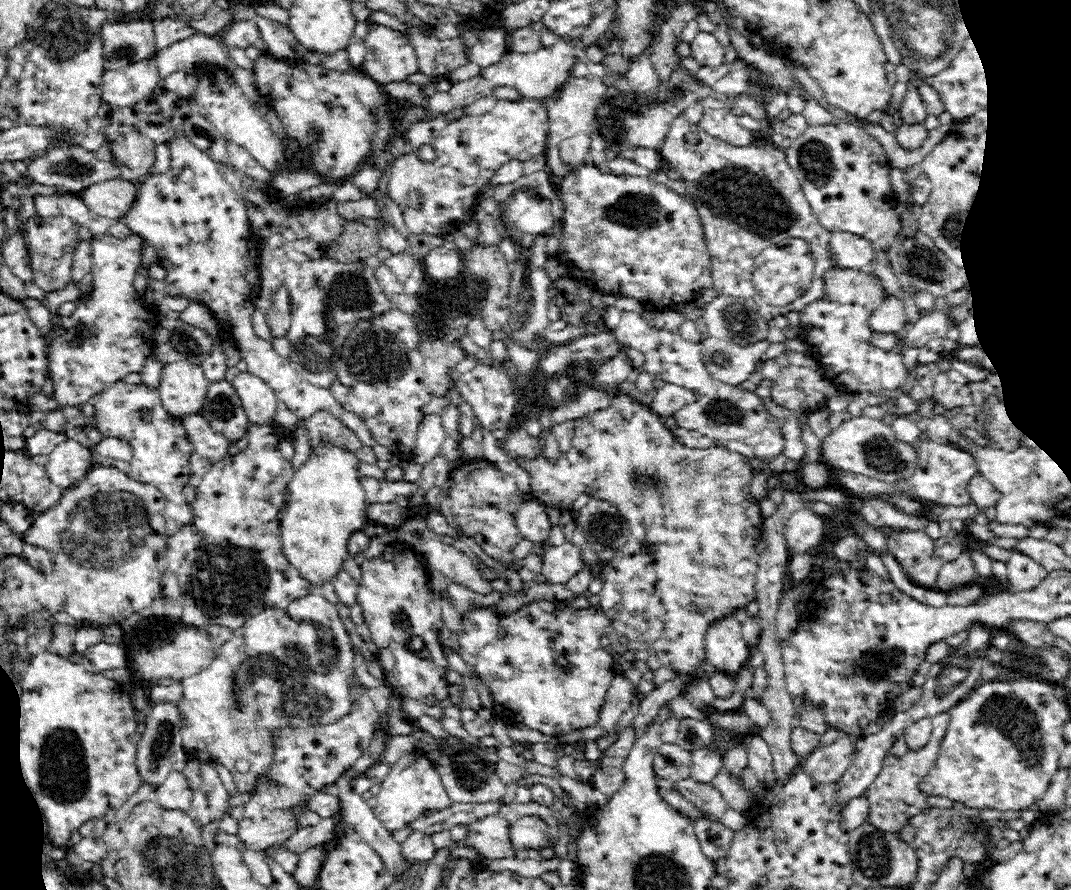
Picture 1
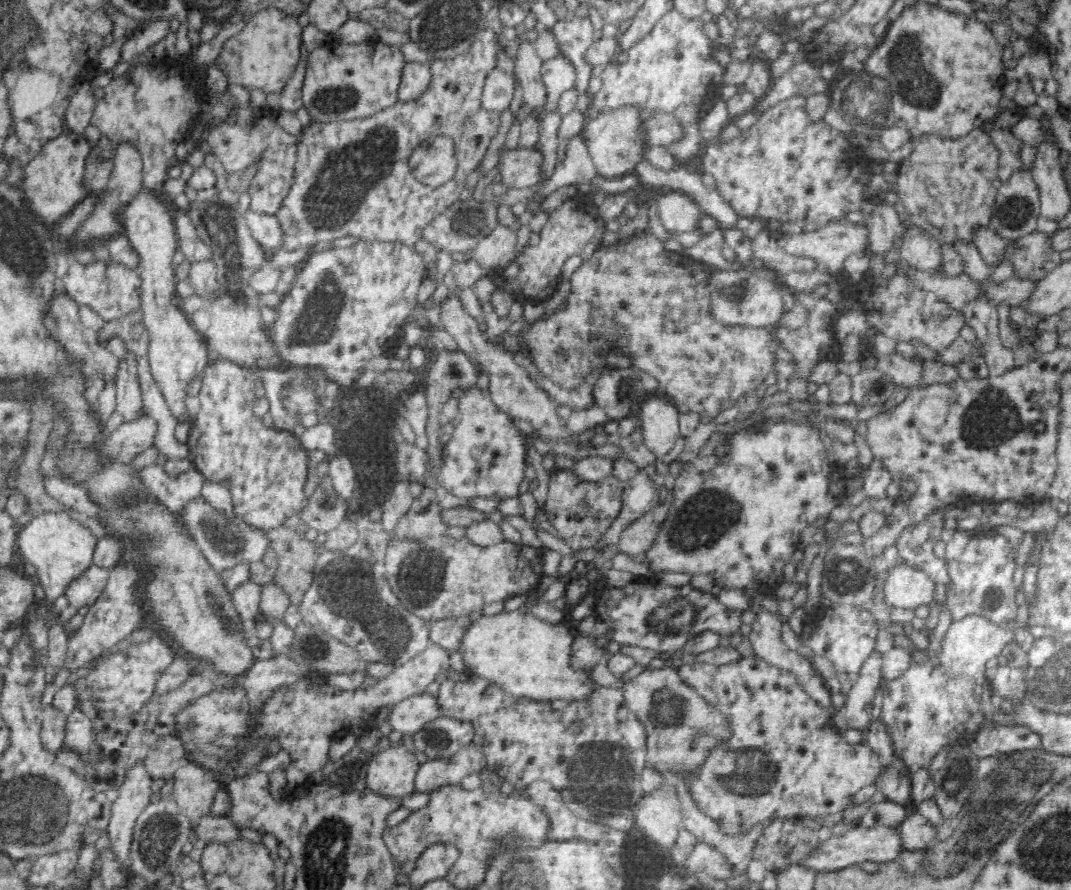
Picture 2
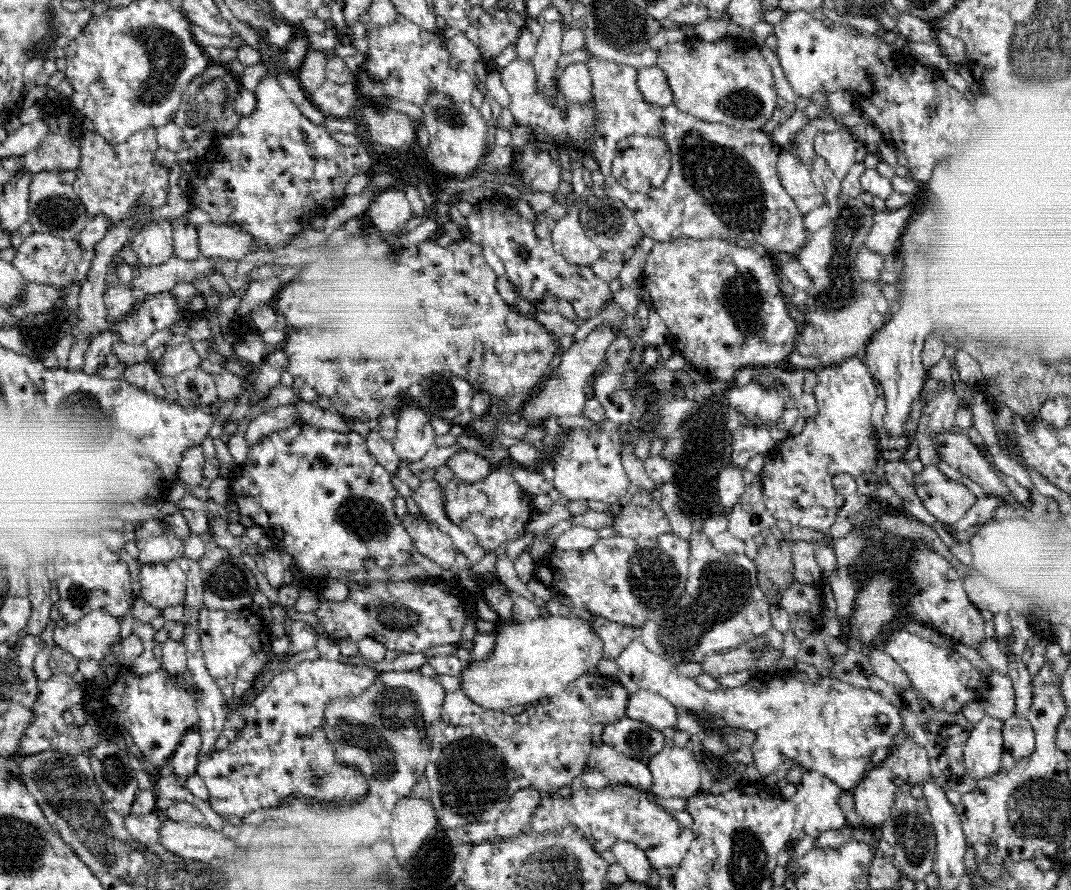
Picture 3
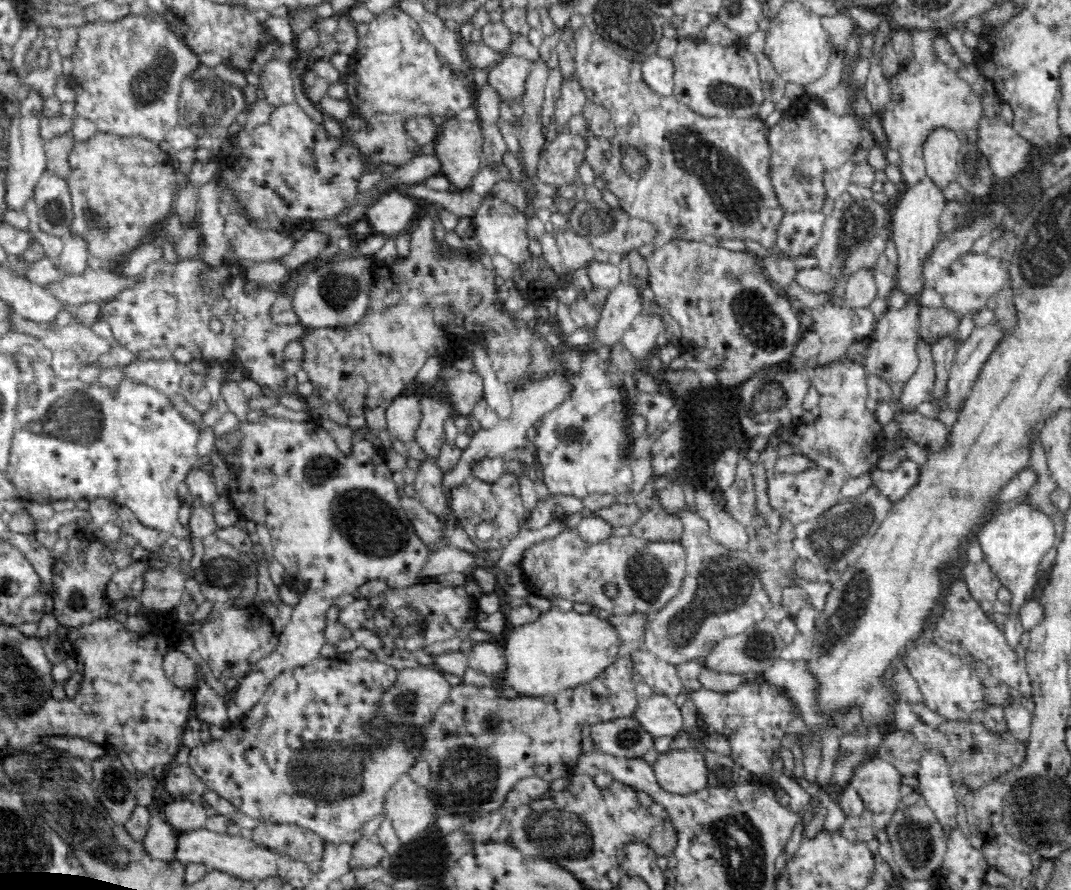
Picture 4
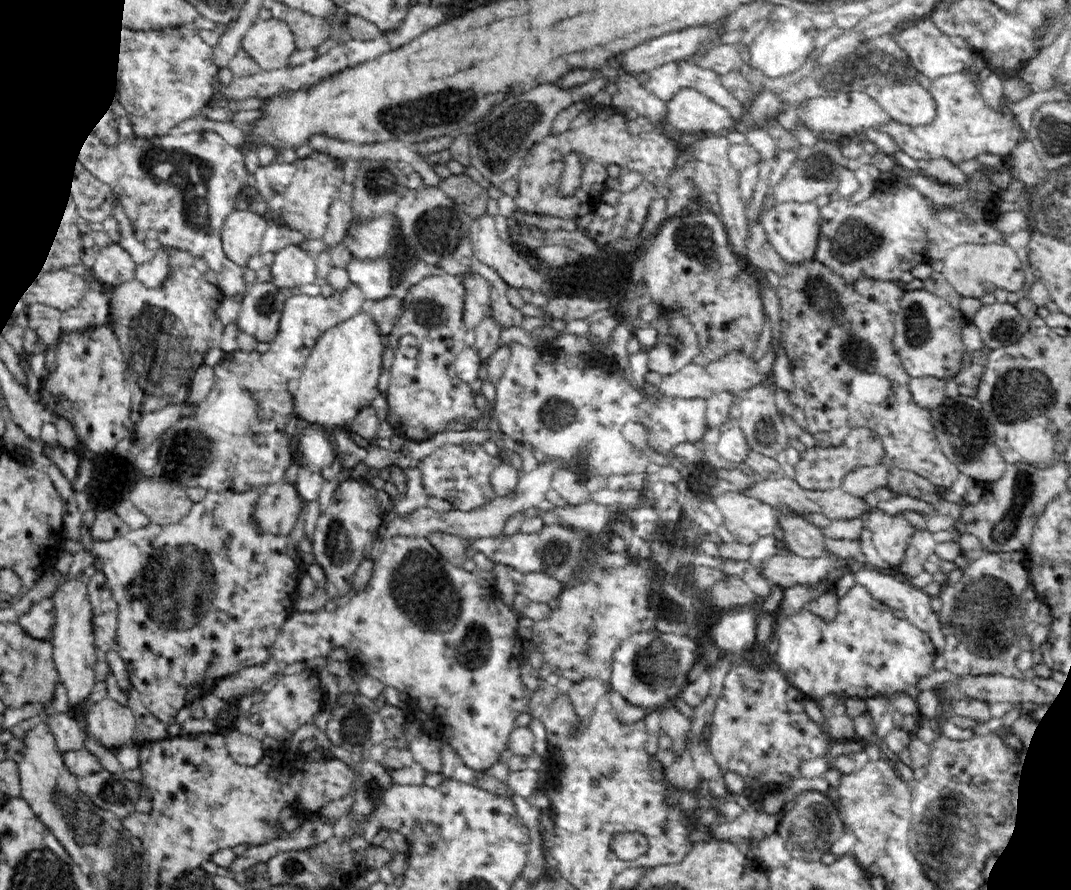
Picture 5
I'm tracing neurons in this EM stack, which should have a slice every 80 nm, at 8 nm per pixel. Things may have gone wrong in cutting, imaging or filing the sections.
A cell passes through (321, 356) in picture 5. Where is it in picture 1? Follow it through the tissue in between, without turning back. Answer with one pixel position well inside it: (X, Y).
(327, 504)

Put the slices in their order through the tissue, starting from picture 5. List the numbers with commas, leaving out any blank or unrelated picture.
5, 4, 2, 3, 1

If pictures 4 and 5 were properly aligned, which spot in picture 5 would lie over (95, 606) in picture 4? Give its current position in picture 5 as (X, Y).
(295, 847)

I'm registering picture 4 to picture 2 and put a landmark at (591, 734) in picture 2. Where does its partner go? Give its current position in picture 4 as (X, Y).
(479, 734)

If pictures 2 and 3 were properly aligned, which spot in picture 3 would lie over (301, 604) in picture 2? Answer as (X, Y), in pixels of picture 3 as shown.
(769, 604)

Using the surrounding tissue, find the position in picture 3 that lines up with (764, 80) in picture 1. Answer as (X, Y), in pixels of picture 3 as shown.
(837, 138)

